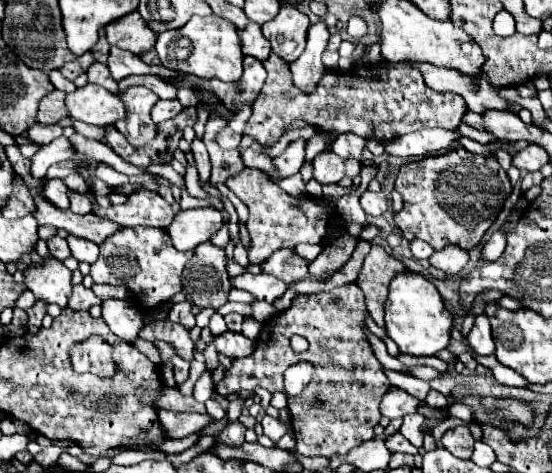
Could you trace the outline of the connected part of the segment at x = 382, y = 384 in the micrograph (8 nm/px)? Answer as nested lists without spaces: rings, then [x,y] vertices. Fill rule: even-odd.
[[[354,282],[344,284],[332,292],[294,296],[288,310],[272,316],[262,324],[254,352],[246,358],[234,360],[226,378],[216,384],[216,390],[222,396],[240,390],[252,392],[256,386],[266,388],[268,392],[284,392],[284,370],[300,360],[312,362],[316,366],[314,380],[300,396],[288,398],[296,450],[302,456],[346,456],[352,448],[374,436],[372,428],[380,422],[378,406],[382,396],[392,388],[366,338],[366,318],[366,298]],[[294,334],[304,336],[310,342],[306,352],[298,354],[290,348],[290,336]]]

